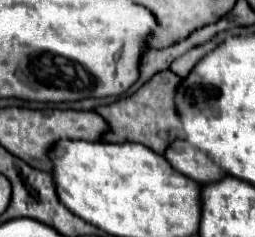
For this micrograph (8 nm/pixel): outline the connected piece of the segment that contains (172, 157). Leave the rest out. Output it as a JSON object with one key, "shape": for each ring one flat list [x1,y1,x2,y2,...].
{"shape":[[175,140,167,148,165,158,175,170,179,170,195,182,219,182,223,176,227,176,225,170,217,166,217,162,213,162,203,150,193,148,185,140]]}

